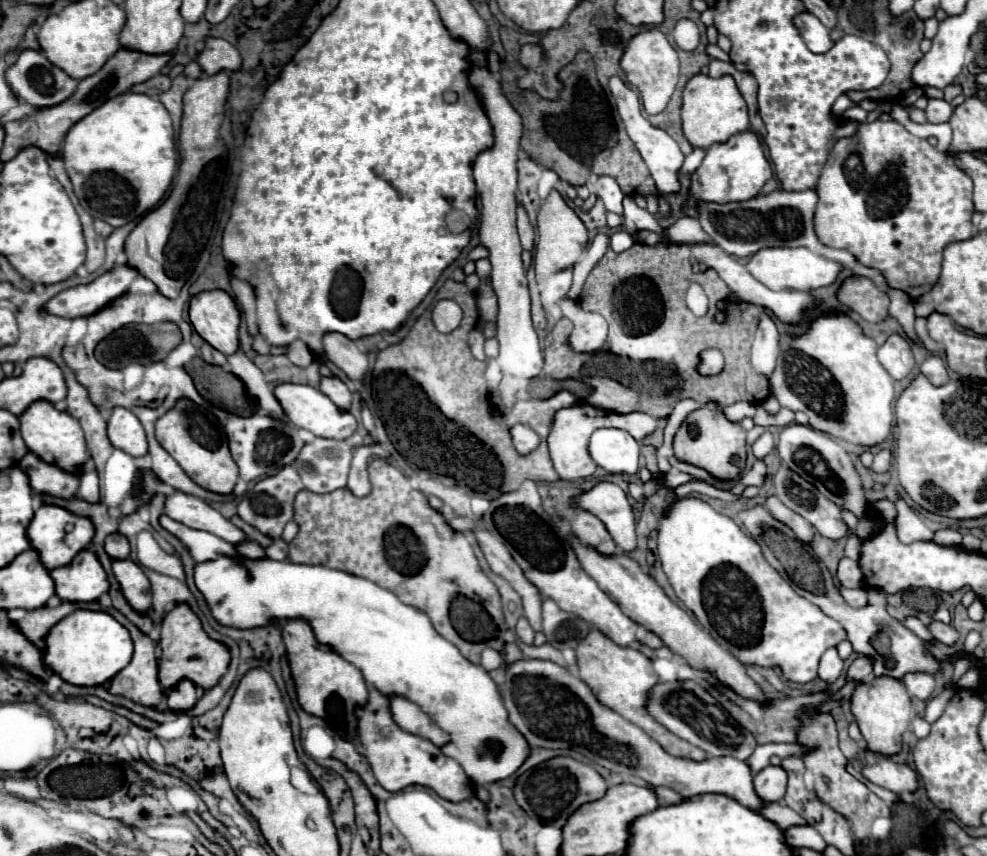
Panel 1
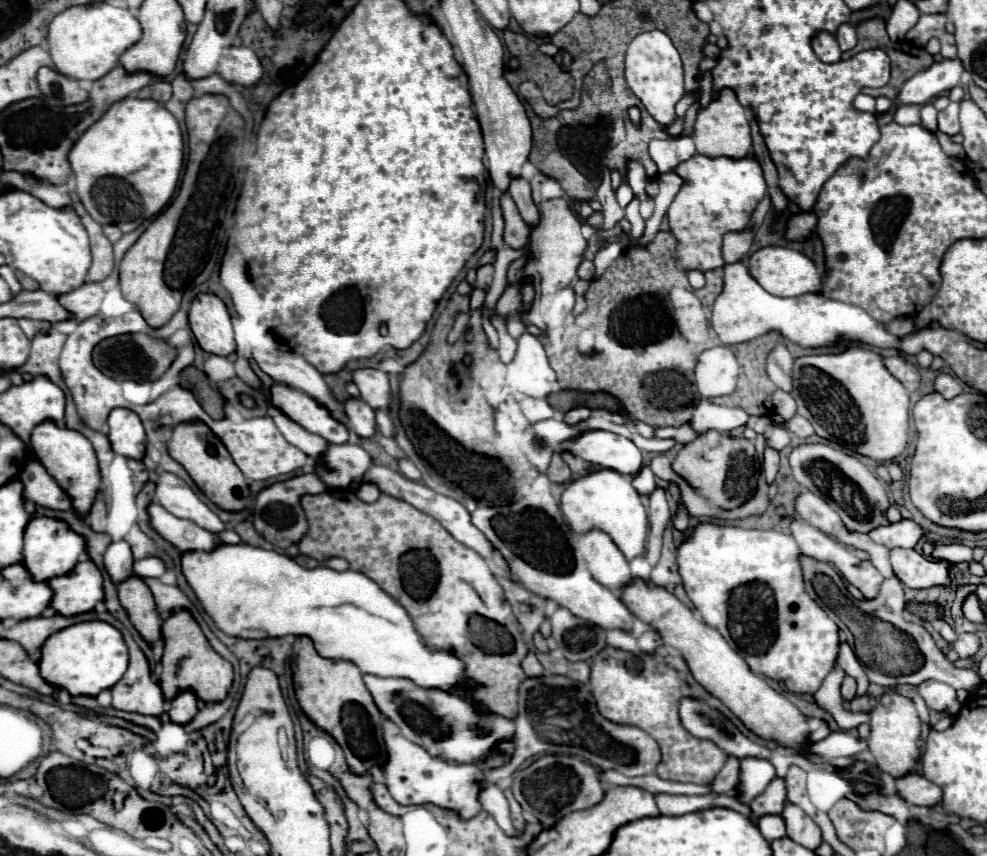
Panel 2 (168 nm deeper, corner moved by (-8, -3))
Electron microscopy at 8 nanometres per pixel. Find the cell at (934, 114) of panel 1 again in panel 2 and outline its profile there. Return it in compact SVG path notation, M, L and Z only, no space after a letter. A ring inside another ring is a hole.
M950 102L948 108L944 108L938 114L938 130L952 136L960 132L960 124L958 124L958 102Z

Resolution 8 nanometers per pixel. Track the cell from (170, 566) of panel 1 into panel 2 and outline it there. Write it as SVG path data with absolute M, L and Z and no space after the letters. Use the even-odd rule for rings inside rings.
M146 556L134 562L134 572L140 578L160 578L166 572L166 564L156 556Z

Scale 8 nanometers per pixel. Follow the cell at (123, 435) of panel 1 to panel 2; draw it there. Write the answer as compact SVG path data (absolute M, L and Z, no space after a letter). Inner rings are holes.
M116 408L108 416L108 438L112 450L126 458L142 460L146 452L146 432L136 412L126 408Z

